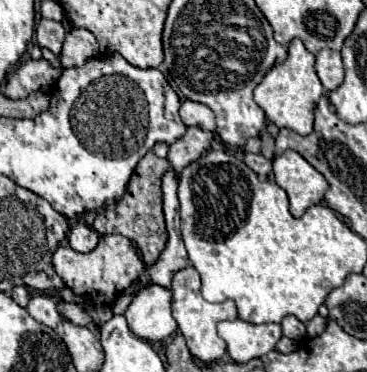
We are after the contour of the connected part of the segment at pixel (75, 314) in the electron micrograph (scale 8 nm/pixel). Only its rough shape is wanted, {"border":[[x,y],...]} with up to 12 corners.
{"border":[[59,302],[61,316],[95,330],[95,322],[81,306]]}

